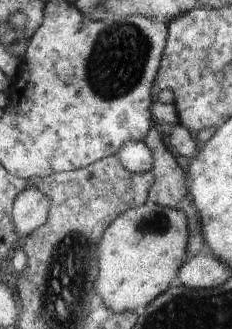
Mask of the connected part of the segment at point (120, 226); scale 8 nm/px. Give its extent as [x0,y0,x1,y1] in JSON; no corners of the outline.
[95,200,187,313]

